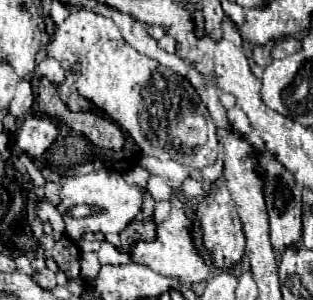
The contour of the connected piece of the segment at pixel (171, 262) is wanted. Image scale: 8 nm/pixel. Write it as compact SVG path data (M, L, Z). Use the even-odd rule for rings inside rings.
M177 190L171 194L169 202L171 202L171 212L169 212L169 216L161 224L157 224L155 238L151 238L151 240L137 240L125 252L119 250L119 248L115 248L111 242L105 240L103 246L97 252L99 254L99 262L115 266L115 264L131 264L131 262L141 260L141 264L145 264L147 268L159 272L161 276L175 278L181 284L199 284L199 282L205 282L209 278L209 262L193 246L193 240L191 240L193 218L189 218L189 214L187 214L189 204L179 196Z

